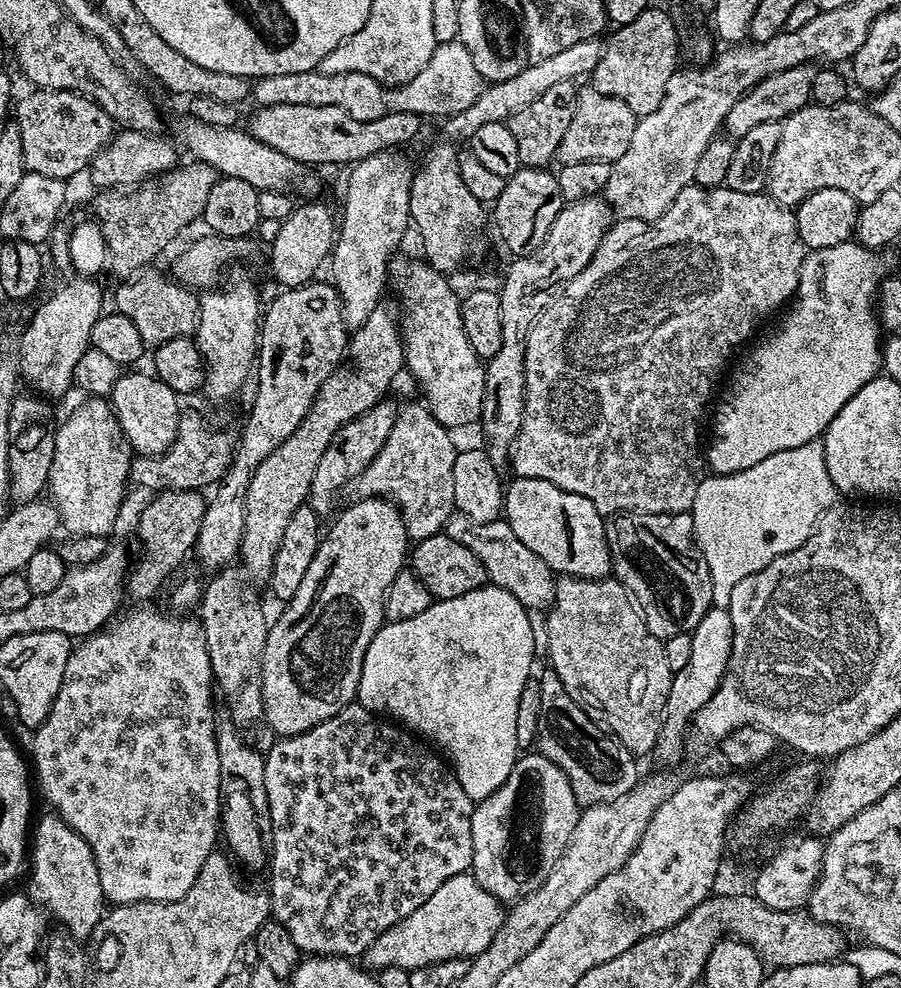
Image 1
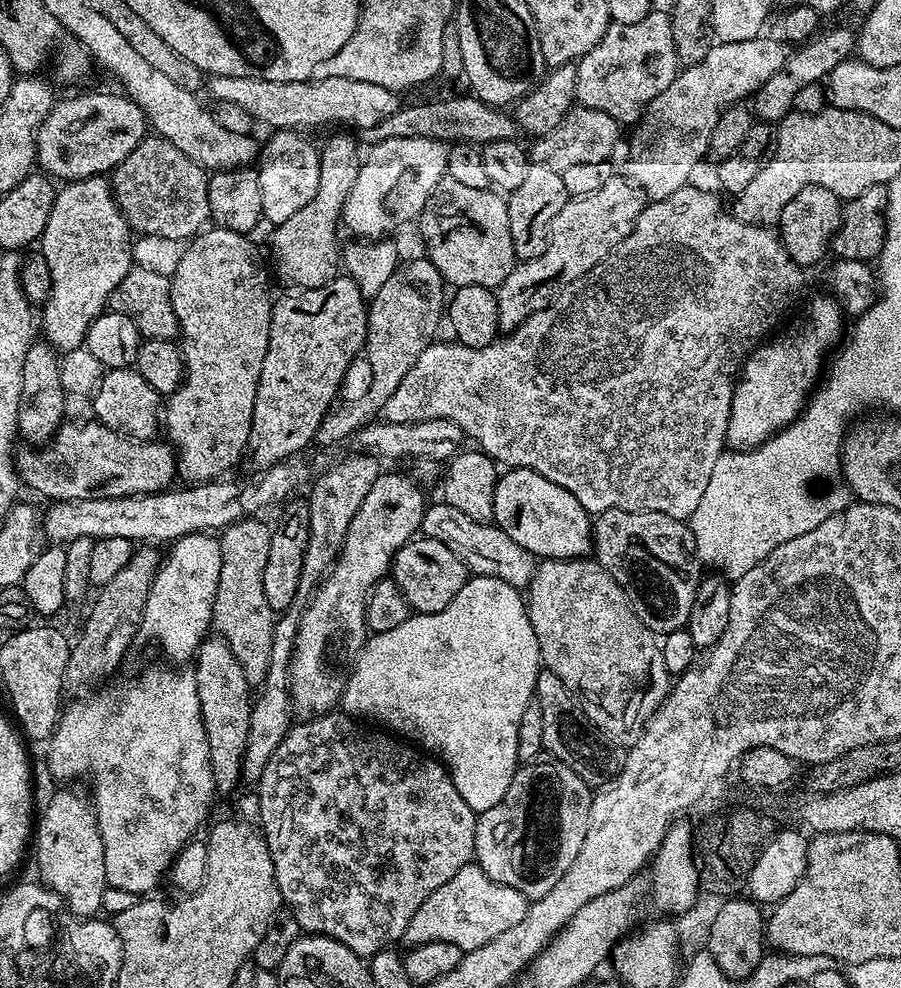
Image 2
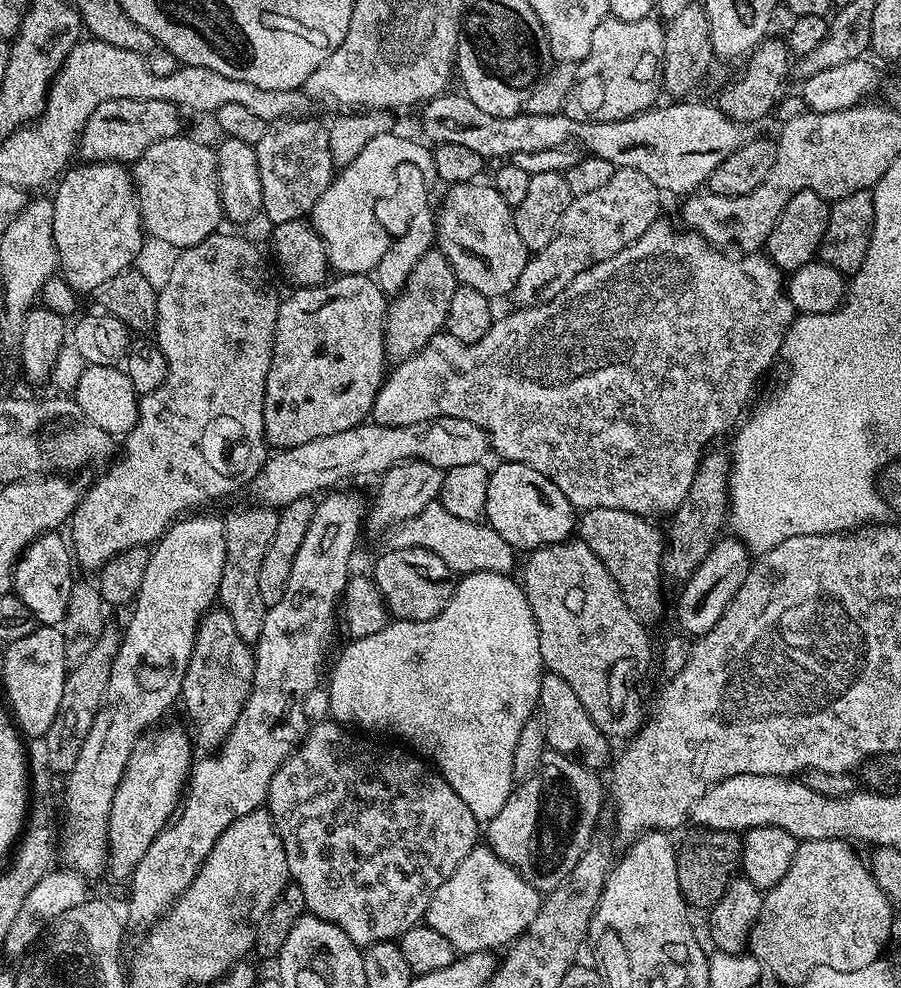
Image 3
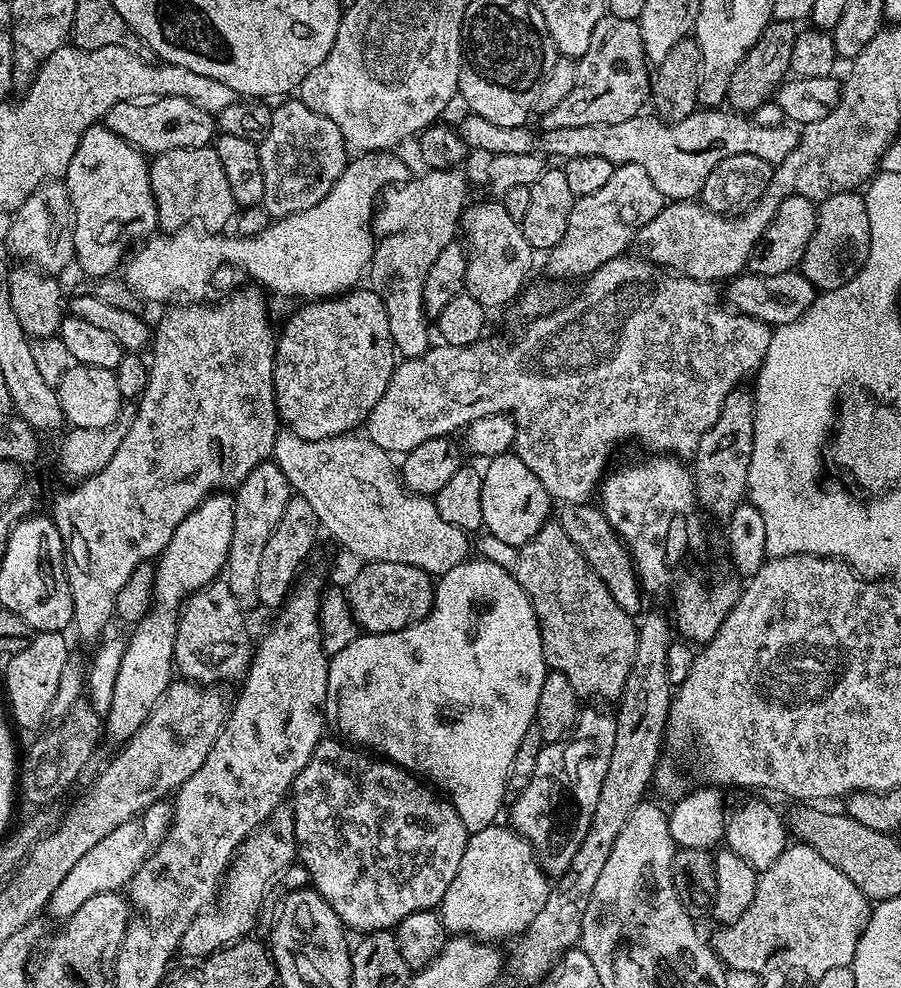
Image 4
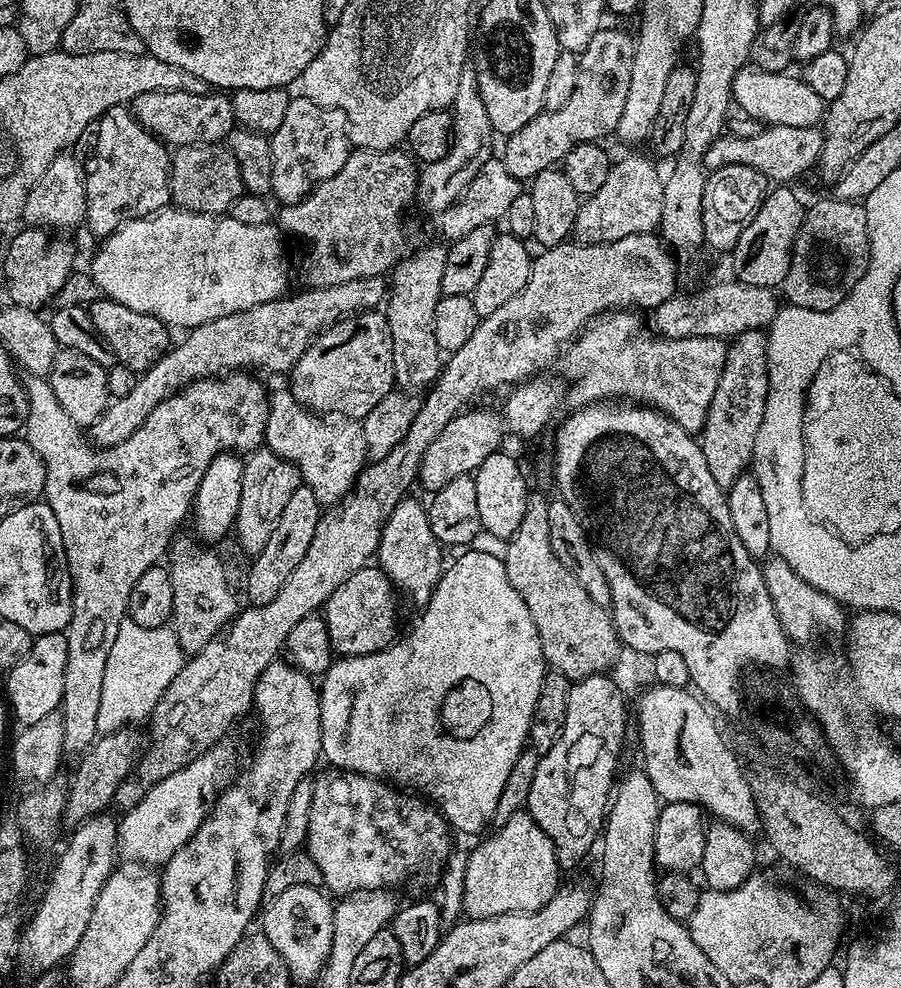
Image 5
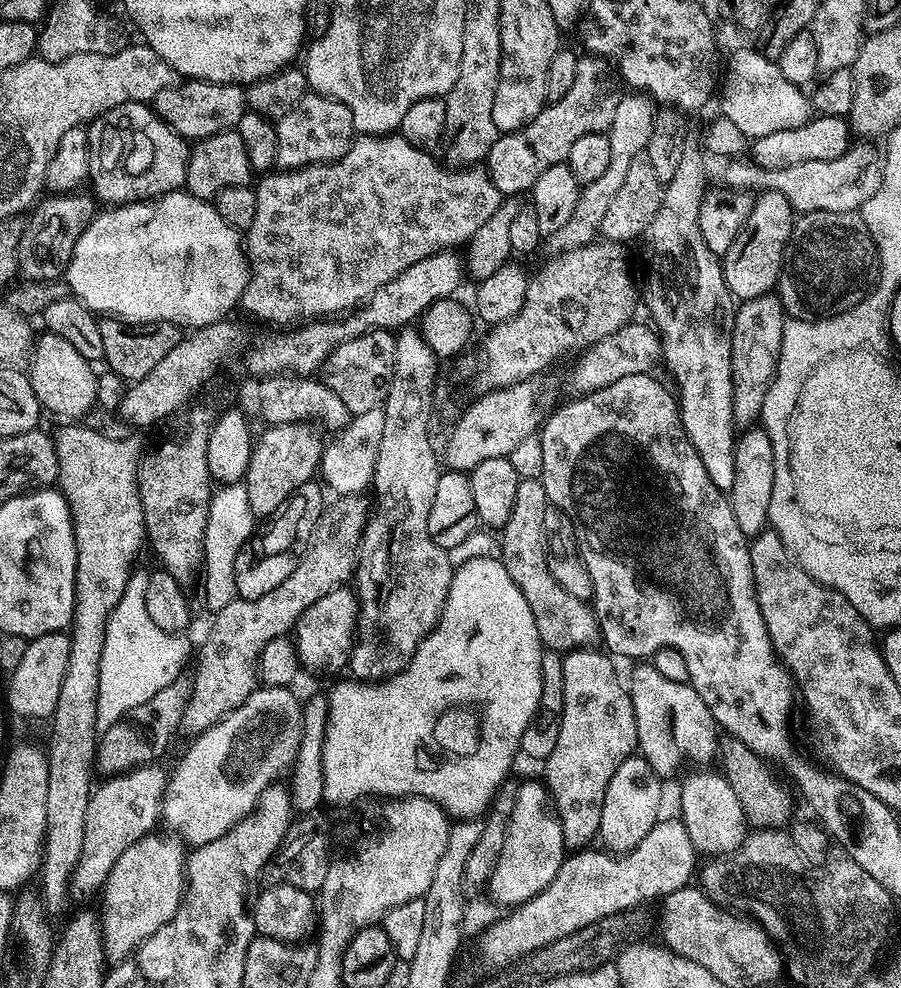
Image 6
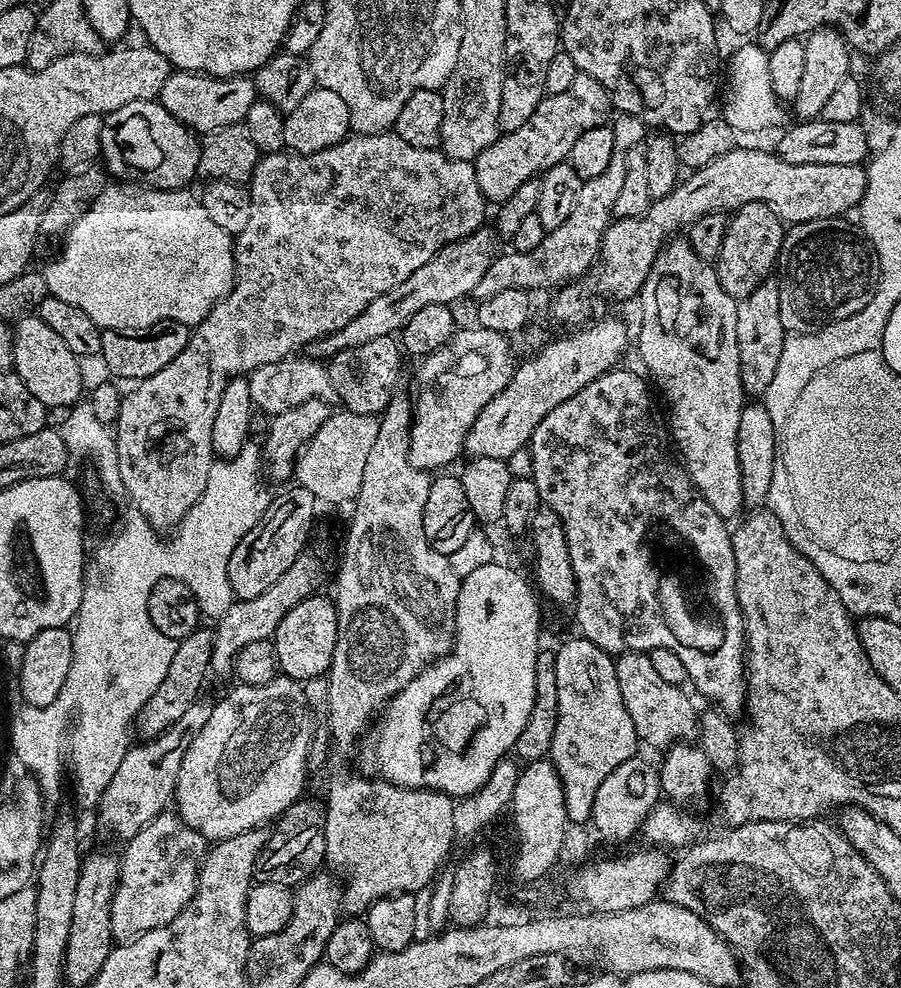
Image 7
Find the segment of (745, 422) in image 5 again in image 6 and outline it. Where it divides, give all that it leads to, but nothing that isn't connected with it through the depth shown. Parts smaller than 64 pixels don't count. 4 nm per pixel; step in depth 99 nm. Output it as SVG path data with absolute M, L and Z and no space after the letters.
M776 294L745 300L739 307L735 309L736 321L731 321L730 324L732 419L741 429L747 430L760 420L760 411L766 402L766 390L770 390L770 382L776 373L786 313L779 295Z

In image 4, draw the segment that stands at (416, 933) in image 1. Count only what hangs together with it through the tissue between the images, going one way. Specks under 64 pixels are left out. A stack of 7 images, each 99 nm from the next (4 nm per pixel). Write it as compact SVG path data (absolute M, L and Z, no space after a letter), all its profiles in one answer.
M500 822L491 824L468 837L466 850L462 850L462 862L458 862L458 874L454 874L454 882L450 882L438 909L440 920L449 933L471 936L481 942L501 942L507 936L516 938L538 918L542 906L546 906L550 880L540 869L530 842L517 834L515 828L502 825Z

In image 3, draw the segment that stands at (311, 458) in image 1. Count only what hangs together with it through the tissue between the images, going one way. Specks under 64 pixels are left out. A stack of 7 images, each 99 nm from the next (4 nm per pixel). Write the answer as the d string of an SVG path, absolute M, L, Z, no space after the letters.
M433 246L418 260L418 266L410 270L406 286L391 297L384 319L384 354L389 361L408 360L445 331L446 314L450 314L450 302L457 286L456 275L450 262L446 262L446 254Z

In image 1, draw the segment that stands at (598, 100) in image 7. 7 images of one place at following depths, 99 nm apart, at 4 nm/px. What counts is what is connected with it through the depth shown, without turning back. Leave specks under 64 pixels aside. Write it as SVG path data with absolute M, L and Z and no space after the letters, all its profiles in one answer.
M650 6L645 12L638 14L634 22L621 24L615 31L612 37L607 37L602 59L591 74L590 84L602 94L610 94L610 98L626 102L626 106L630 106L630 110L634 110L634 114L639 118L658 110L658 102L662 102L666 82L670 82L670 78L678 71L676 59L681 59L682 56L682 36L676 33L675 22L656 6Z

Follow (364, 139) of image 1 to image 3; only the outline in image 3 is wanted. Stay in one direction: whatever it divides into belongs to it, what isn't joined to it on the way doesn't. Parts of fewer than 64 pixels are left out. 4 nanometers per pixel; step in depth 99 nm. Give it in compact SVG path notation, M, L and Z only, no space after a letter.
M448 90L443 96L435 96L423 105L420 124L433 145L458 142L458 146L478 150L478 154L488 162L500 162L518 154L534 154L534 150L554 150L577 140L585 153L606 158L606 162L616 168L642 170L642 174L646 174L661 193L673 192L684 198L695 193L707 181L718 162L753 139L754 132L751 127L726 118L711 103L668 103L672 104L665 108L653 106L625 120L580 124L563 114L530 114L526 111L510 118L494 118L494 114L478 110L468 96L455 96L452 90Z

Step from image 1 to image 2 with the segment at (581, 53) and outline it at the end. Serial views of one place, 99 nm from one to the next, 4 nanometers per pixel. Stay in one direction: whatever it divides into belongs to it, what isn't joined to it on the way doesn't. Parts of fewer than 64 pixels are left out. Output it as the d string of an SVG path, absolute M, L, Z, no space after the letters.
M390 138L389 140L377 140L362 160L362 167L358 174L358 180L354 188L350 190L349 197L345 200L343 211L343 223L348 223L352 232L357 232L360 238L380 238L395 226L396 220L388 209L388 199L392 196L392 188L416 188L416 208L423 210L426 202L436 193L436 187L445 179L448 170L449 145L443 140L431 140L430 138Z

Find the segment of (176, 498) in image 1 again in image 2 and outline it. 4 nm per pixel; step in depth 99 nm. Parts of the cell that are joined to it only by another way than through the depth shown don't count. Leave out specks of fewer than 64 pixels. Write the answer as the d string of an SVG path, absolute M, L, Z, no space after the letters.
M140 546L133 551L130 562L122 566L110 582L99 585L96 601L92 604L84 630L68 649L64 686L69 693L87 693L97 687L96 682L110 675L124 660L132 639L137 639L142 610L146 610L146 598L150 598L150 586L162 563L162 552L156 546Z

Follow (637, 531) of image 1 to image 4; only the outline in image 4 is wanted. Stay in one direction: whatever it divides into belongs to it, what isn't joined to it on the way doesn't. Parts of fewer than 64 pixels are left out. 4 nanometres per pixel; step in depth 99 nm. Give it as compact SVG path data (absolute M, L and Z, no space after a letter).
M592 502L565 504L559 512L558 523L562 526L562 530L566 530L570 542L574 542L578 551L588 559L589 566L600 575L606 590L610 590L614 602L618 602L622 610L636 614L640 608L640 596L642 597L636 578L636 568L632 564L631 556L628 555L628 549L616 535L616 531L606 522L604 513Z

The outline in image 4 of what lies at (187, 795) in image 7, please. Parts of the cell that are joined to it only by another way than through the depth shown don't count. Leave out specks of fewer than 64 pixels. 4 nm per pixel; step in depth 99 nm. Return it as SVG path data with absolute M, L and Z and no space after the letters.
M161 802L150 805L142 813L141 820L127 820L125 824L118 826L118 830L110 830L110 834L106 834L106 838L102 838L102 842L98 842L94 850L86 850L86 854L82 854L82 859L72 867L70 874L66 874L62 882L58 882L54 894L48 900L47 911L70 914L78 910L82 902L94 898L94 894L123 889L134 878L134 874L138 874L144 859L164 839L171 825L172 805L168 802Z

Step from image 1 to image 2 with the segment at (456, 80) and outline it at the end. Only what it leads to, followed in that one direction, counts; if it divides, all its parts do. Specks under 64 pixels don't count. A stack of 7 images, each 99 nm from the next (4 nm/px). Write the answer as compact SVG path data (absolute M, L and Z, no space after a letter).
M213 76L207 81L208 92L213 96L216 102L235 102L237 106L243 106L245 110L252 116L253 121L257 125L265 124L268 130L308 130L304 128L316 128L319 124L340 124L336 126L346 126L342 124L353 124L357 130L373 128L382 122L386 122L386 118L390 118L390 114L398 114L398 110L402 106L401 93L391 92L386 86L374 86L374 82L358 82L354 78L322 78L321 80L307 79L298 82L266 82L266 78L238 78L237 76Z

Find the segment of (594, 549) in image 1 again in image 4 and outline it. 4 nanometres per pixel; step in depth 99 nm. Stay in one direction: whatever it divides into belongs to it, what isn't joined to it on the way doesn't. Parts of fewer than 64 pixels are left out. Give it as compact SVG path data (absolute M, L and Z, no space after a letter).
M505 454L503 456L494 456L487 461L488 469L483 469L482 475L482 518L484 519L484 528L494 539L500 544L509 544L512 550L518 550L524 544L529 544L536 535L542 530L542 526L549 523L554 507L554 501L548 495L546 486L542 486L542 482L538 482L538 478L534 474L534 470L530 470L530 466L526 466L526 462L522 462L514 454Z

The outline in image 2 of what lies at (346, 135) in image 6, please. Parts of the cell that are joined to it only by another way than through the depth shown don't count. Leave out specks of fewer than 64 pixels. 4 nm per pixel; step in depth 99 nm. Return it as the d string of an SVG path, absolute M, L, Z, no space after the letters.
M288 130L271 133L276 144L284 148L272 148L258 160L258 186L262 186L262 214L264 219L280 224L289 221L302 206L310 202L318 192L320 148L317 141L307 140L307 135L293 134Z

